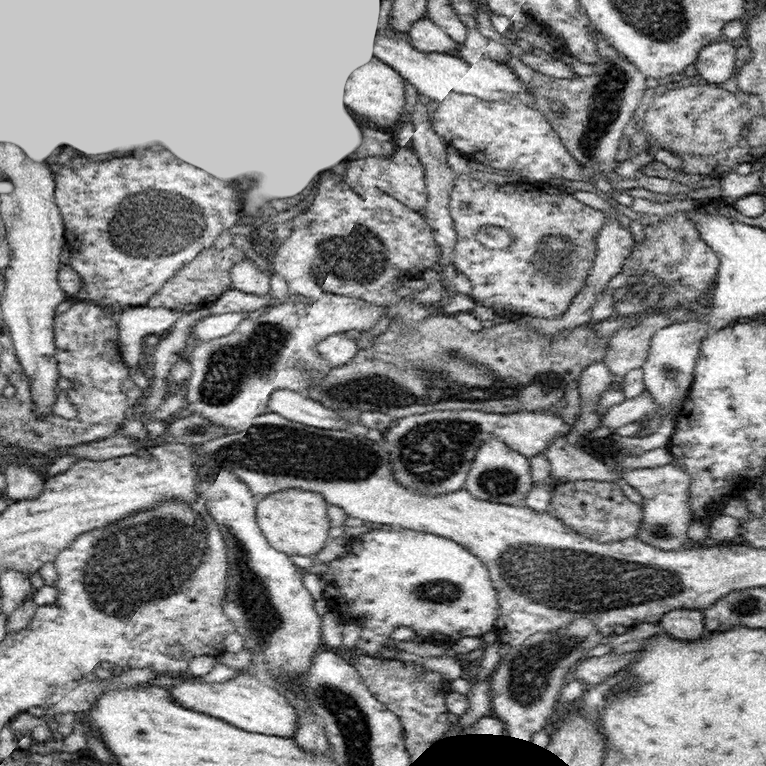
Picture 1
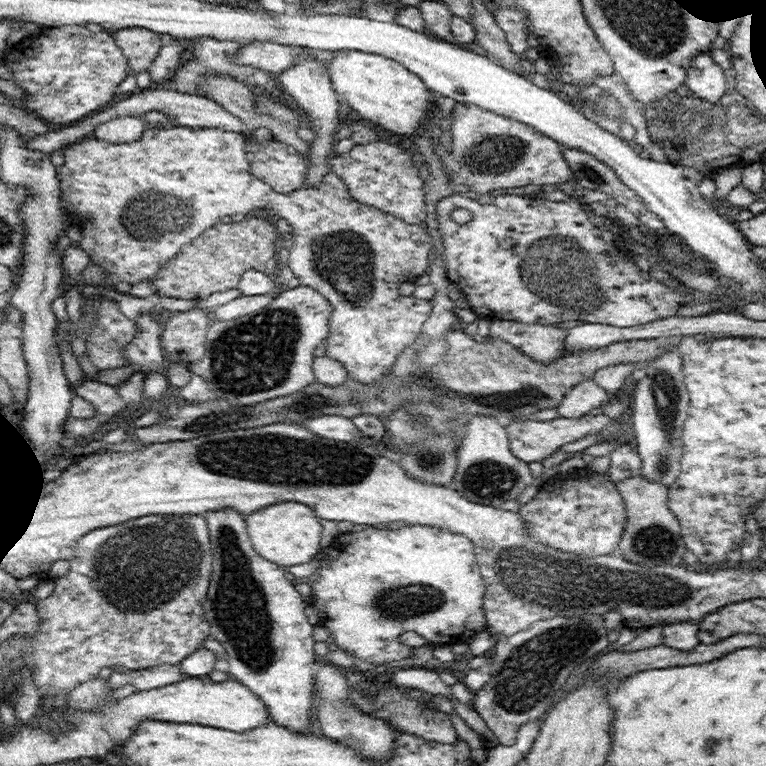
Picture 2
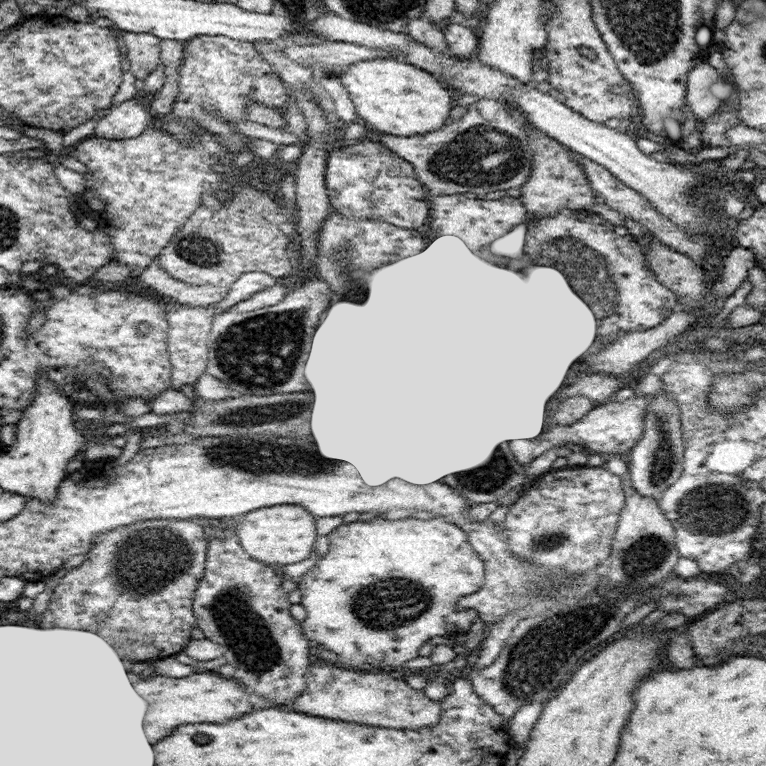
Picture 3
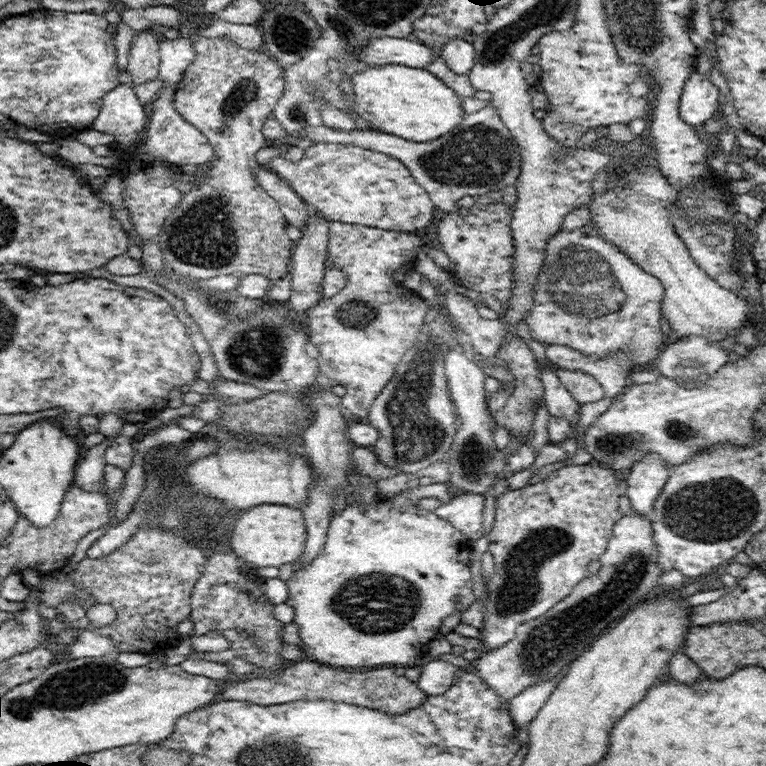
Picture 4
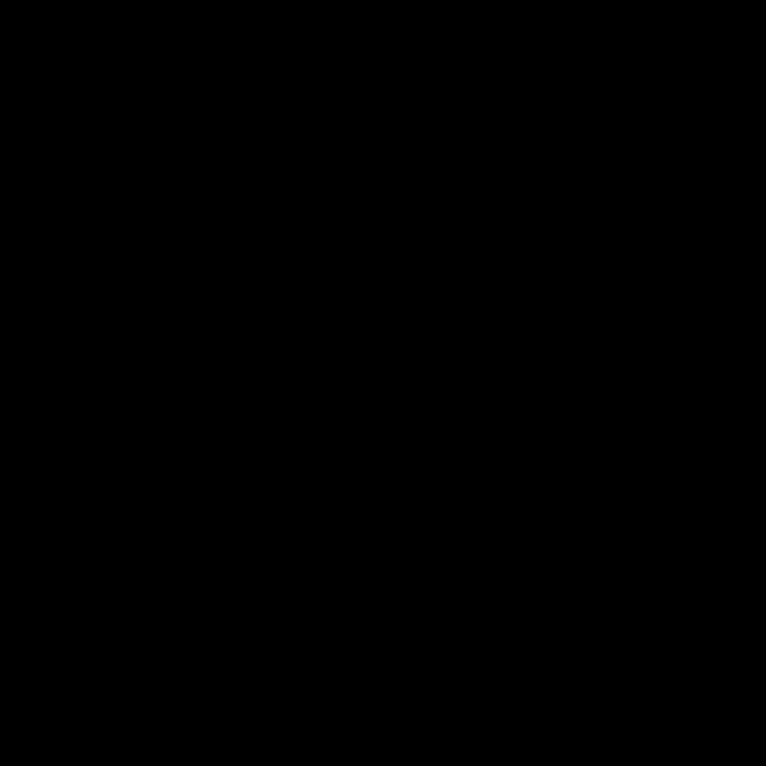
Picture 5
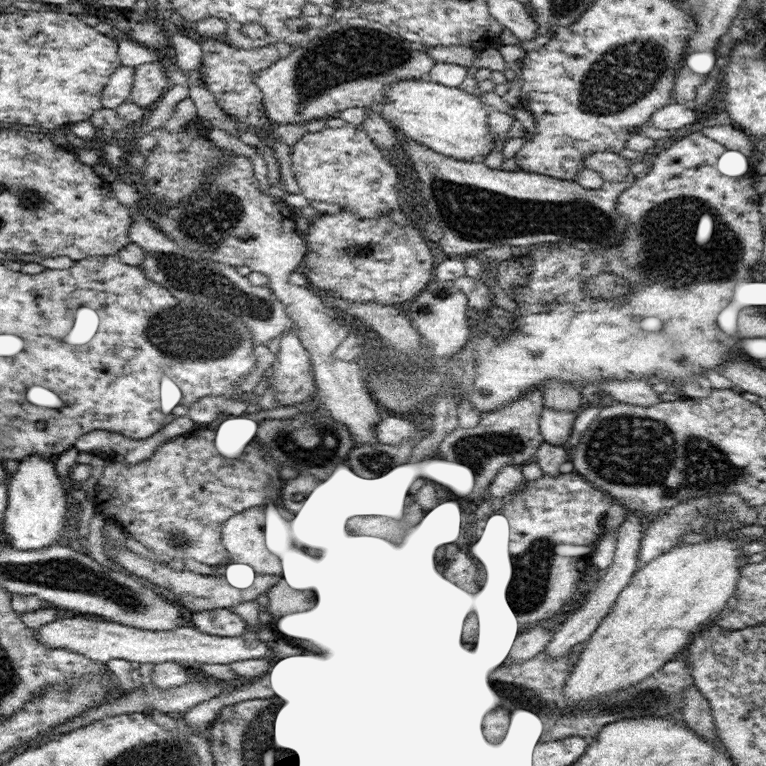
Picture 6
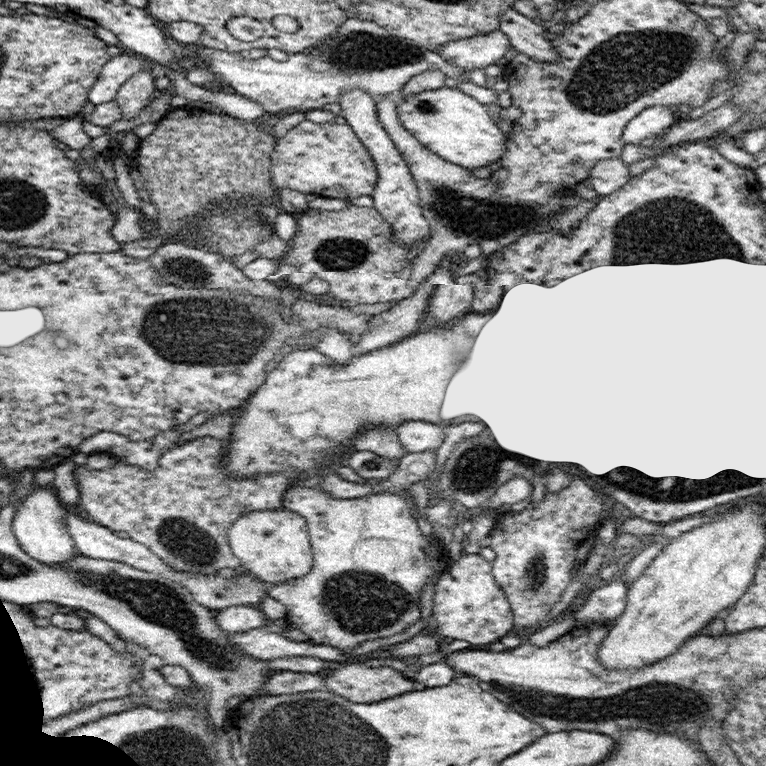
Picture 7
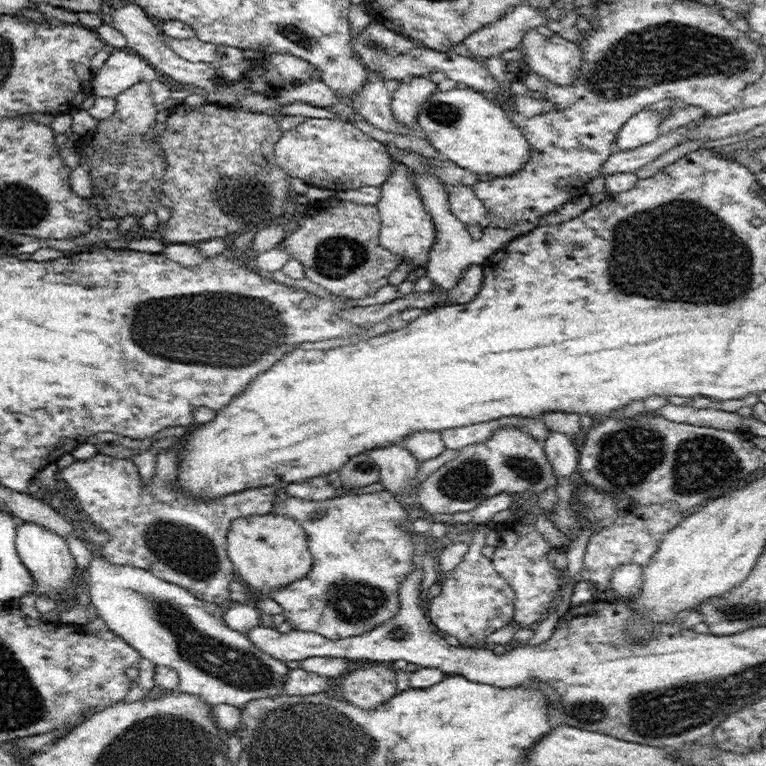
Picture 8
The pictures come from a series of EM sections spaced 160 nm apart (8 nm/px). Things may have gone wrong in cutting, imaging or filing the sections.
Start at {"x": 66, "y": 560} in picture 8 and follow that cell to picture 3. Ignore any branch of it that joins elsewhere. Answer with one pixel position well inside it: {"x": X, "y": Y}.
{"x": 34, "y": 467}

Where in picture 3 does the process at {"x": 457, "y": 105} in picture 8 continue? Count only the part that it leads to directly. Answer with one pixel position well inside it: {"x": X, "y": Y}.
{"x": 397, "y": 98}

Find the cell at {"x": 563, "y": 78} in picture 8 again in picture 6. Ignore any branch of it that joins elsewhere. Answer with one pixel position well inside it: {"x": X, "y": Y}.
{"x": 507, "y": 10}

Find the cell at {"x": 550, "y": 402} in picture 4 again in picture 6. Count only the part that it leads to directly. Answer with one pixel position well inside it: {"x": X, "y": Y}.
{"x": 557, "y": 427}

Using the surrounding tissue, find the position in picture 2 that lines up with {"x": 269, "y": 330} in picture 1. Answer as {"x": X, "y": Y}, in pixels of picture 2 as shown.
{"x": 274, "y": 323}

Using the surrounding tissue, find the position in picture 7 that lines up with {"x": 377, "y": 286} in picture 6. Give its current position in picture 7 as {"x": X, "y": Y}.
{"x": 384, "y": 286}

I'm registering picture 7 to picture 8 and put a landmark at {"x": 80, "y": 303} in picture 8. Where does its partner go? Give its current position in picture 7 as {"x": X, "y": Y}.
{"x": 87, "y": 303}

